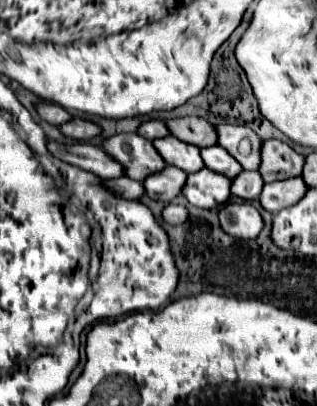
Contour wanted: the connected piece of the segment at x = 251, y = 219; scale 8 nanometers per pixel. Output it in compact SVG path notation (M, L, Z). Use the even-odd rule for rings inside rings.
M229 201L219 209L221 229L237 239L255 239L263 229L263 219L249 203Z

